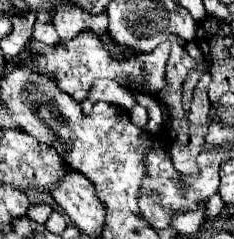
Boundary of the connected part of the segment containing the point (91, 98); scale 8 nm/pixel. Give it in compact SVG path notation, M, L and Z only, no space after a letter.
M95 80L93 82L91 92L89 92L89 96L87 96L85 102L87 104L95 104L97 100L123 106L125 110L131 110L137 104L135 98L133 98L133 94L131 94L131 90L119 86L115 80Z

